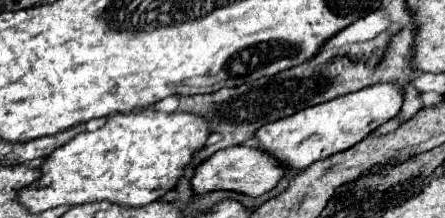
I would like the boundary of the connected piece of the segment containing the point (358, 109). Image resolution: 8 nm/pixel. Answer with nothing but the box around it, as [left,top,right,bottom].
[254,82,404,170]

